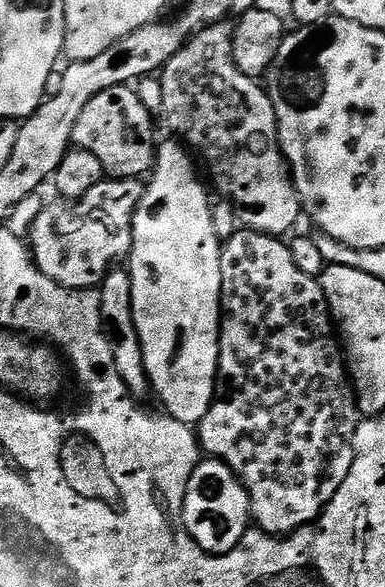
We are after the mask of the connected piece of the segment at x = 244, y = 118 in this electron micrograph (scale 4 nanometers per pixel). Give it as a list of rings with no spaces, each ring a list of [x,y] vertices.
[[[224,21],[198,31],[163,66],[161,78],[165,89],[162,122],[167,122],[168,129],[175,134],[172,136],[190,148],[201,163],[203,158],[202,166],[211,170],[215,187],[223,194],[220,196],[238,208],[237,214],[244,222],[243,227],[263,235],[290,236],[290,231],[299,223],[299,215],[301,219],[299,194],[279,144],[279,122],[273,113],[271,99],[256,80],[243,75],[235,64],[232,24]]]

